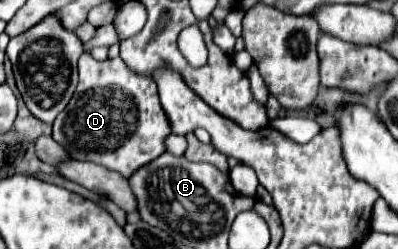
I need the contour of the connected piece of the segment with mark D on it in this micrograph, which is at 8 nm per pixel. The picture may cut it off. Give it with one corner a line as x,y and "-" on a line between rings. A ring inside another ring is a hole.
89,52
79,58
79,84
67,108
53,122
53,140
59,142
75,160
89,160
129,178
137,168
149,164
165,152
165,138
171,134
171,124
161,108
157,86
151,76
131,72
121,58
97,62

